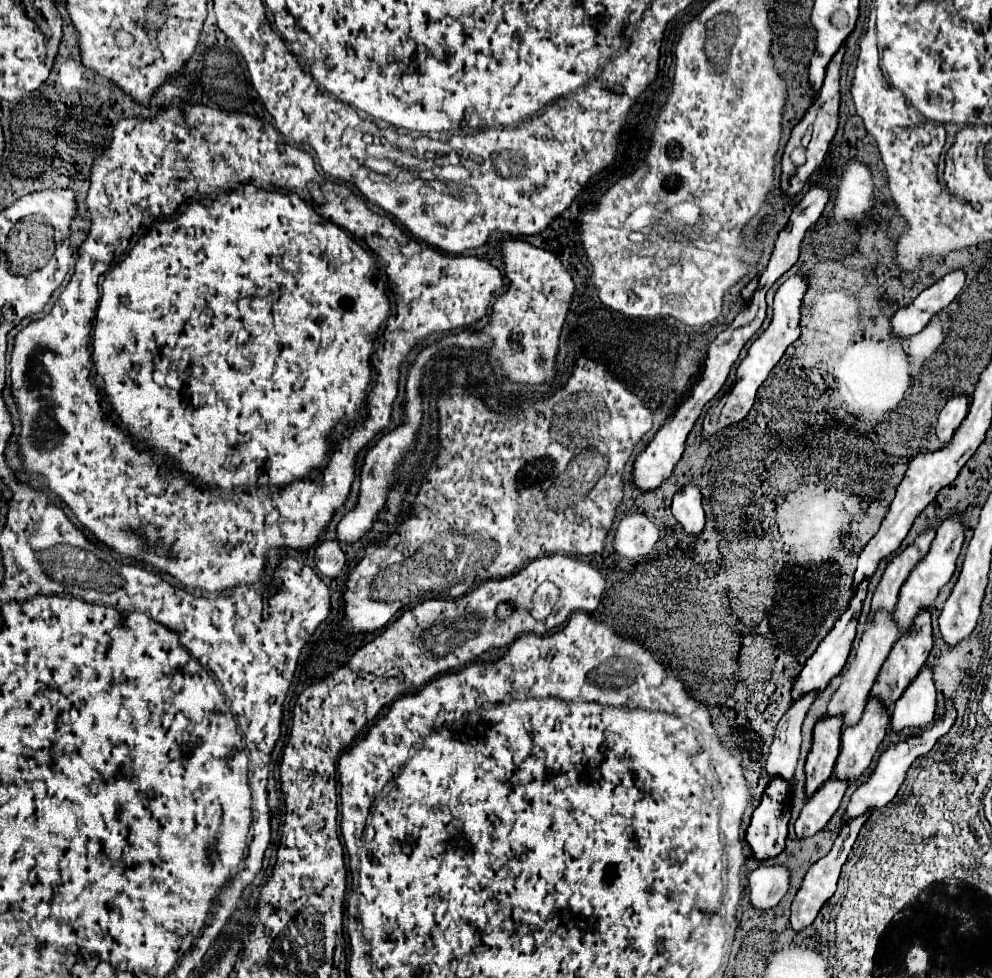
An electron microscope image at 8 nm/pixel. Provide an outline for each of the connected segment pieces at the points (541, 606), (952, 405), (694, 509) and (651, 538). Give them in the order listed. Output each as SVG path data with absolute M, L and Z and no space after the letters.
M541 583L539 589L535 591L533 595L533 609L531 609L531 615L539 621L543 621L555 607L559 599L559 587L555 587L553 583Z
M955 397L949 399L947 405L943 407L939 421L937 421L937 437L941 443L949 443L953 433L959 429L959 425L963 423L965 415L967 415L967 399L965 397Z
M687 485L675 497L671 505L673 517L679 521L683 531L691 537L699 537L705 527L705 513L701 509L701 493L697 487Z
M629 515L619 521L613 537L613 547L621 557L639 559L647 555L659 539L657 525L645 515Z

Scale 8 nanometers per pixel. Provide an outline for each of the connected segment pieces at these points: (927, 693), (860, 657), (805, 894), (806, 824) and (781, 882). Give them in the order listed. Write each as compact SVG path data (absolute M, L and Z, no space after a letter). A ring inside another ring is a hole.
M923 667L915 677L915 683L907 687L901 699L895 703L891 713L891 731L901 733L903 729L923 727L933 723L937 715L937 691L931 679L931 669Z
M875 613L875 617L871 621L867 621L867 629L863 633L863 639L859 643L859 649L857 649L857 655L855 655L855 661L851 663L851 667L847 669L847 673L843 673L843 681L839 685L839 689L835 691L833 699L829 701L829 709L827 709L827 715L829 717L835 717L835 715L843 715L843 727L853 727L859 723L861 715L863 715L863 709L867 705L867 695L885 663L885 659L889 657L895 641L899 639L899 627L893 623L891 619L891 613Z
M863 815L863 819L853 819L851 825L847 823L847 827L841 827L841 833L839 833L839 837L835 839L835 845L833 845L833 849L829 851L829 855L825 855L823 859L819 859L819 861L817 861L815 865L811 865L811 869L807 871L807 875L805 875L805 879L803 879L803 885L801 885L801 889L797 891L797 895L795 895L795 899L793 899L793 905L791 905L791 927L793 927L795 931L803 931L805 927L809 927L809 925L815 921L815 917L817 917L819 909L823 907L823 903L835 893L841 865L847 861L847 855L849 855L849 851L851 851L855 839L857 839L857 833L859 833L859 829L863 827L863 823L865 823L867 817L869 817L869 815Z
M831 777L815 795L807 799L799 819L795 821L795 833L799 839L819 833L829 823L843 799L845 787L847 783L839 783L835 777Z
M763 865L749 875L749 903L759 911L773 909L789 889L787 867Z

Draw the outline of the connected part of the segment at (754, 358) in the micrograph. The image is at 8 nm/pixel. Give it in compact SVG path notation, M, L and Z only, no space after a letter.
M789 277L775 293L775 305L773 305L773 319L771 325L751 343L747 357L739 363L737 367L737 379L735 379L735 387L731 387L729 393L725 393L715 407L711 407L707 411L707 417L703 421L703 437L711 437L717 431L725 429L731 423L737 423L741 419L745 419L745 415L751 411L753 403L755 403L755 395L759 385L767 379L767 375L771 373L771 369L777 365L777 361L781 359L781 355L785 353L785 349L799 339L799 307L801 307L801 299L803 293L807 289L807 283L801 277Z

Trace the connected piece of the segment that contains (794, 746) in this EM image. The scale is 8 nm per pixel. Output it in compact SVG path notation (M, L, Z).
M805 695L803 699L799 699L799 703L791 705L789 711L777 723L775 739L771 743L769 759L765 763L769 779L781 777L787 783L793 779L793 771L799 757L799 745L801 745L801 723L813 699L815 695Z

